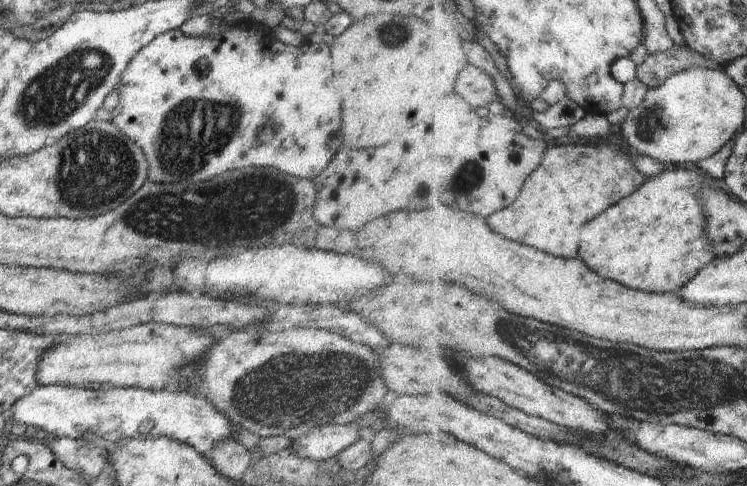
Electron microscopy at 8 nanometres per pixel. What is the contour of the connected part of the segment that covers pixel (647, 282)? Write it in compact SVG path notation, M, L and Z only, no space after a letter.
M673 166L653 175L638 191L584 226L580 236L584 262L604 278L636 290L666 294L686 288L717 258L700 194L706 184L720 190L725 183L711 175L696 166Z

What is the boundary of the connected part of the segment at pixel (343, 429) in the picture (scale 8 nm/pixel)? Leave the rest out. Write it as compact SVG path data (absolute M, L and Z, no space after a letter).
M356 422L349 425L332 424L311 428L300 438L296 438L291 448L300 458L315 461L328 460L358 441L360 430Z

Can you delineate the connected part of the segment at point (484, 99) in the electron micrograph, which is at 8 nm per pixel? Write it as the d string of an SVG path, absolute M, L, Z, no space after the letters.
M469 63L459 74L455 92L476 109L482 106L488 108L494 100L498 99L492 74L472 63Z

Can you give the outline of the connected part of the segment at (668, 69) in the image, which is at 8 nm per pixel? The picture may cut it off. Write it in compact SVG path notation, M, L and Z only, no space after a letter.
M688 45L676 46L668 52L648 54L644 62L637 67L637 77L651 89L658 88L667 82L671 76L690 70L692 66L708 66L708 68L726 69L706 56L698 54Z

